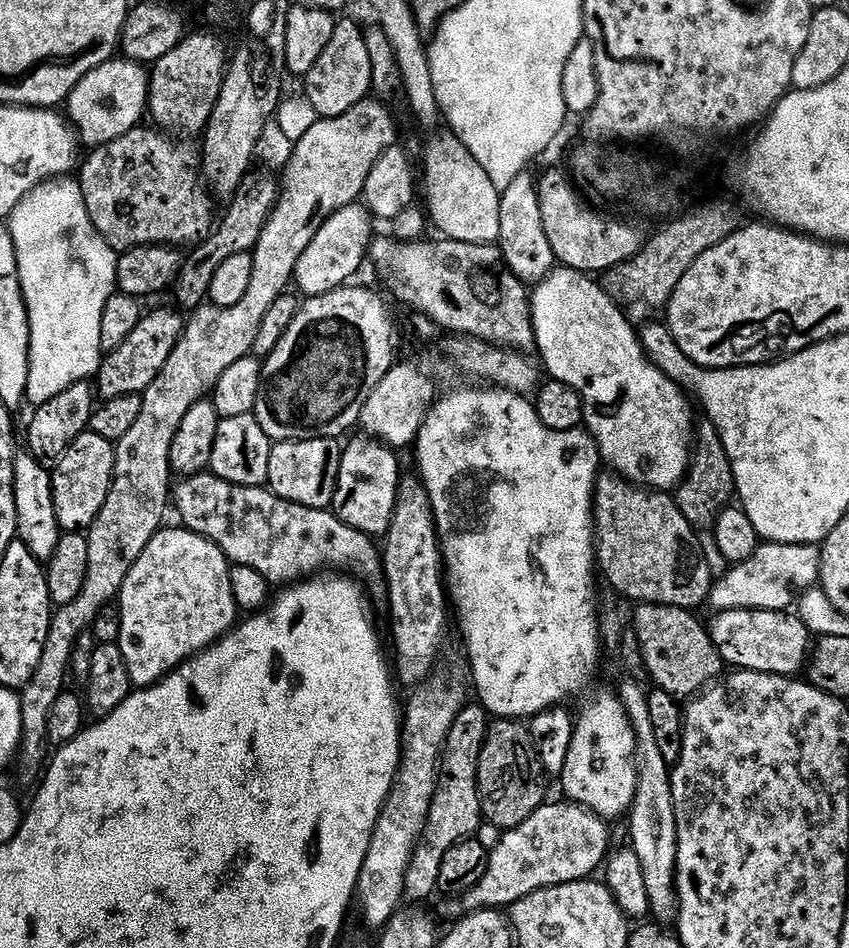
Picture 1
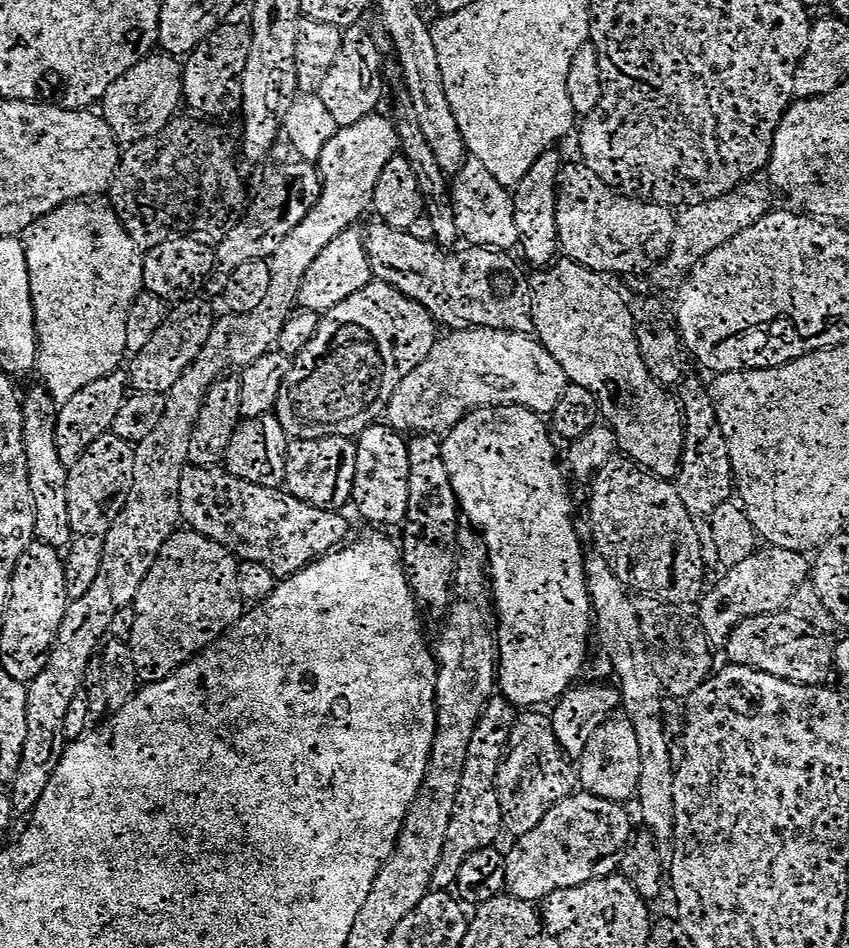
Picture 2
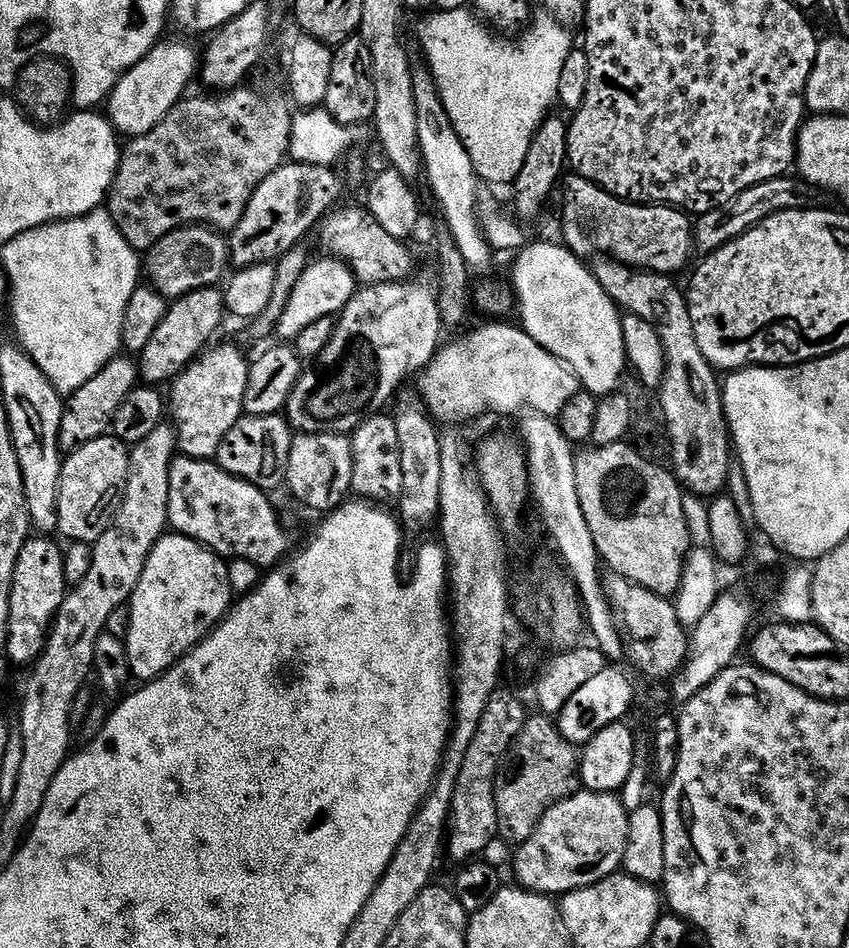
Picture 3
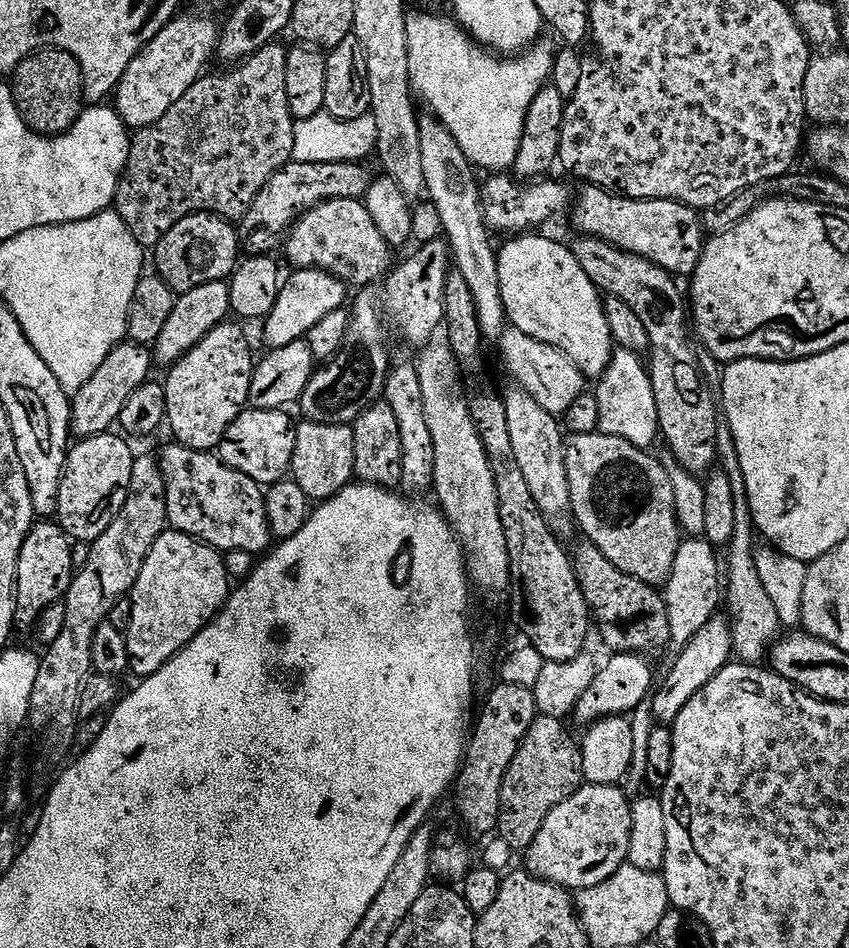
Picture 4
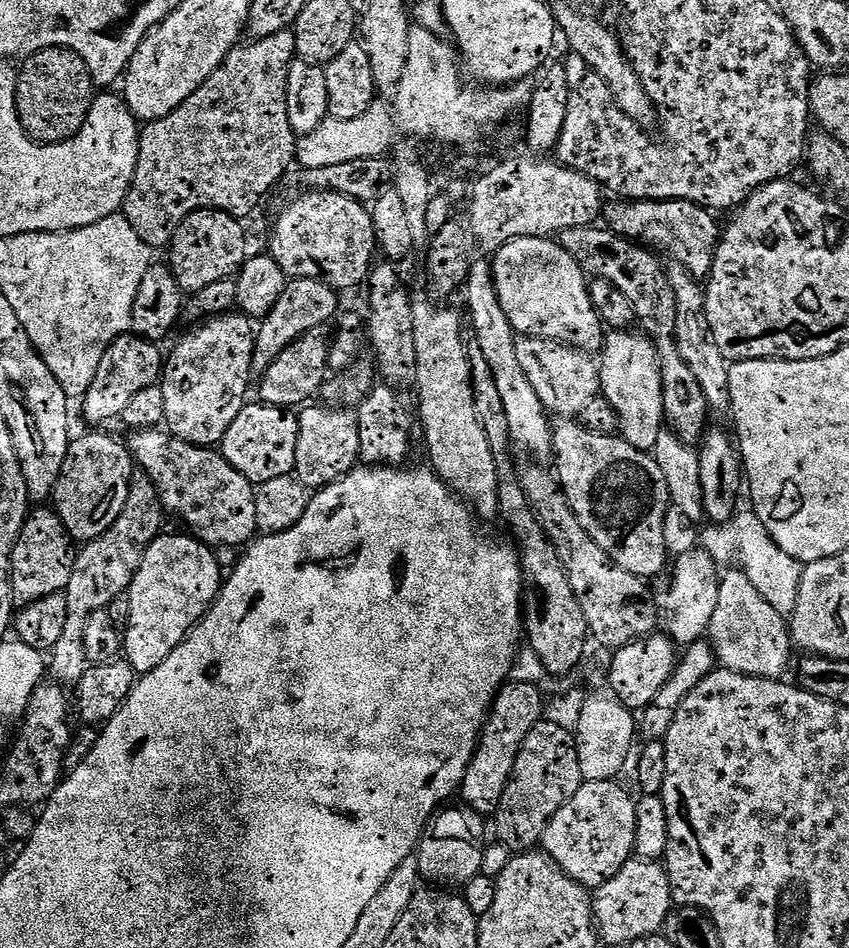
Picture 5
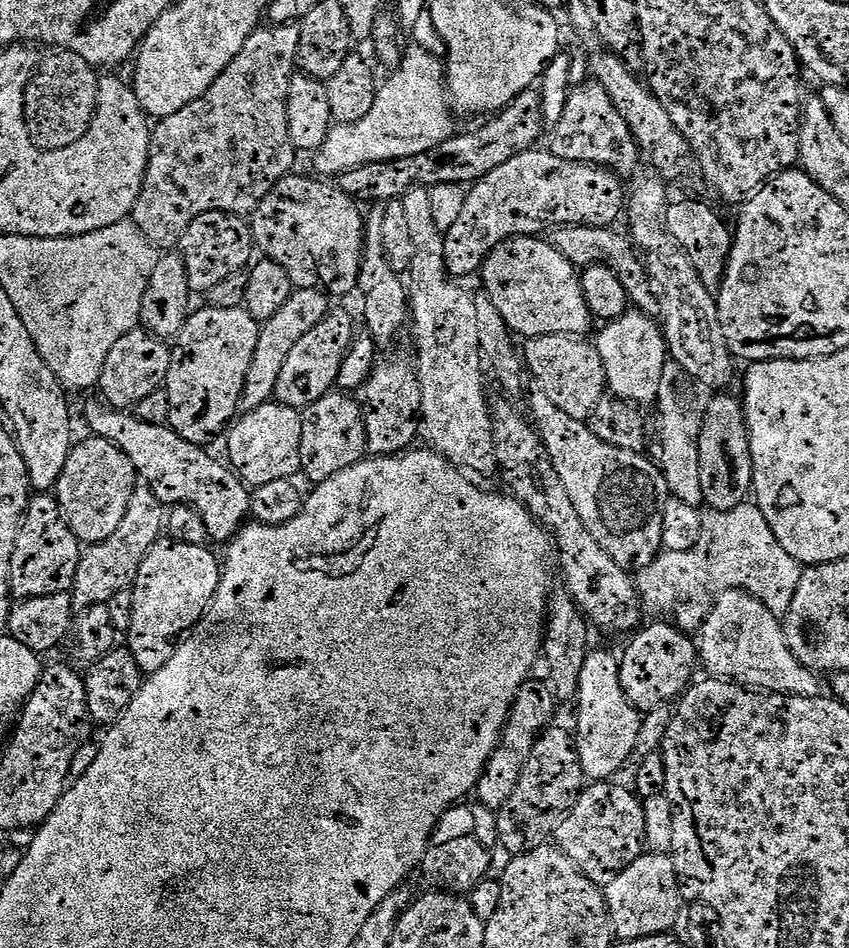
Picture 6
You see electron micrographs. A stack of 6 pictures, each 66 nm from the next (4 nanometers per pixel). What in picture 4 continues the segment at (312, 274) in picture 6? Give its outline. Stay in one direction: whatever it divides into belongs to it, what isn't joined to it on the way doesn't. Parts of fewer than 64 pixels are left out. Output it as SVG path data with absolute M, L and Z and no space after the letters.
M325 200L310 210L289 232L287 252L293 269L320 269L356 290L367 289L387 277L394 264L394 249L378 234L368 208L359 200Z

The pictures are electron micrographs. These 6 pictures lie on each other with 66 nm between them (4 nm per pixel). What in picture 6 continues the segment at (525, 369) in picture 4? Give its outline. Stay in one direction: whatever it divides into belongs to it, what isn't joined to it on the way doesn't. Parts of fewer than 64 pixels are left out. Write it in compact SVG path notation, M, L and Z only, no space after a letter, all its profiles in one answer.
M546 334L525 339L523 344L523 363L531 379L532 376L536 379L535 387L544 392L558 410L566 410L570 418L587 421L608 387L606 366L602 366L602 354L598 354L595 343L584 336Z

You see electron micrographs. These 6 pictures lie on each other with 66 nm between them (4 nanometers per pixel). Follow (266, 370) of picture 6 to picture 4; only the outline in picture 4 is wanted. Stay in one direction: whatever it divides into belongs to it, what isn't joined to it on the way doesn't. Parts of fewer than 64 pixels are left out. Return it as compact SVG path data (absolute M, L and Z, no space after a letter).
M297 269L292 277L285 279L280 286L280 293L273 309L262 320L264 340L269 349L290 346L290 342L305 339L326 314L334 314L334 310L345 307L349 289L343 280L320 269Z

